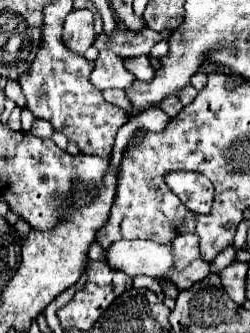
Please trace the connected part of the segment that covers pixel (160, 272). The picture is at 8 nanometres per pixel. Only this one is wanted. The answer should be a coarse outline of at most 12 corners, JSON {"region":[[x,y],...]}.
{"region":[[121,240],[107,248],[113,270],[163,278],[173,272],[171,244]]}

